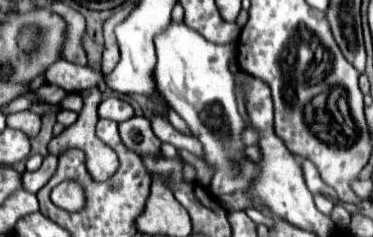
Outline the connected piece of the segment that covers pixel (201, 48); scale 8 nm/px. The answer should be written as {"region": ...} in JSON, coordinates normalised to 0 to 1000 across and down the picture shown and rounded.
{"region":[[[456,89],[456,105],[418,148],[413,190],[424,232],[413,283],[418,392],[499,511],[509,553],[547,612],[547,671],[579,705],[563,806],[590,831],[595,814],[654,797],[654,772],[676,755],[676,679],[649,662],[654,612],[643,561],[654,553],[654,511],[633,451],[627,333],[611,291],[611,257],[633,241],[638,186],[568,190],[493,89]]]}

